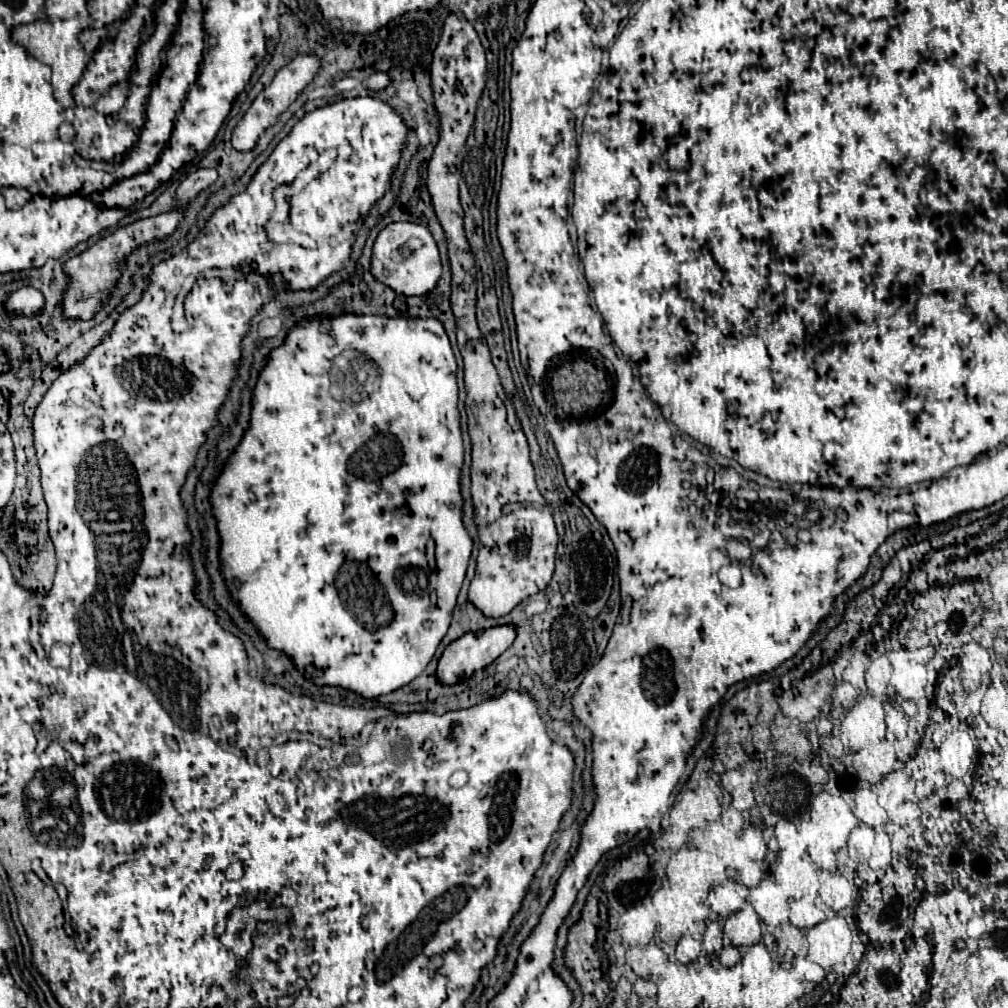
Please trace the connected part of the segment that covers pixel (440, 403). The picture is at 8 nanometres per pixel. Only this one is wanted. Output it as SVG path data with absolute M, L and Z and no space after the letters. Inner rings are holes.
M345 314L345 316L341 316L341 318L333 318L333 320L311 320L311 322L301 322L301 324L297 324L297 326L295 326L295 328L293 328L293 330L291 330L291 332L289 332L289 336L287 336L287 338L285 338L285 344L283 344L283 346L279 346L279 348L275 348L275 350L273 350L273 352L271 352L271 356L269 356L269 364L267 364L267 366L265 366L265 368L263 368L263 372L261 372L261 374L259 374L259 380L257 380L257 386L255 386L255 398L253 398L253 410L251 410L251 426L249 426L249 430L247 430L247 432L245 432L245 438L243 438L243 442L241 442L241 444L239 444L239 448L237 448L237 450L235 450L235 454L233 454L233 456L231 456L231 458L229 458L229 462L227 462L227 464L225 464L225 470L223 470L223 474L221 474L221 476L219 476L219 480L217 480L217 484L215 484L215 488L213 488L213 492L211 492L211 502L213 502L213 514L215 514L215 518L217 518L217 526L219 526L219 534L221 534L221 562L223 562L223 576L225 576L225 582L227 582L227 586L229 586L229 590L231 590L231 592L233 592L233 596L235 596L235 598L237 598L237 602L239 602L239 606L241 606L241 610L243 610L243 612L245 612L245 614L247 614L247 616L249 616L249 618L251 618L251 620L253 620L253 622L255 622L255 624L257 624L257 628L259 628L259 632L261 632L261 634L263 634L263 636L265 636L265 640L267 640L267 644L269 644L269 648L277 648L277 650L283 650L283 652L285 652L285 654L289 654L289 656L291 656L291 658L293 658L293 662L295 662L295 666L297 666L297 668L299 668L299 670L301 670L301 672L303 672L303 674L305 674L305 676L307 676L307 678L311 678L311 680L313 680L313 682L315 682L315 684L327 684L327 686L341 686L341 688L347 688L347 690L353 690L353 692L357 692L357 694L361 694L361 696L365 696L365 698L377 698L377 696L381 696L381 694L389 694L389 692L393 692L393 690L397 690L397 688L403 688L403 686L405 686L405 684L409 684L409 682L411 682L411 680L413 680L413 678L417 678L417 676L419 676L419 674L421 674L421 672L423 672L423 670L425 670L425 668L427 668L427 664L429 664L429 662L431 662L431 658L433 658L433 654L435 654L435 650L437 650L437 646L439 646L439 644L441 644L441 640L443 640L443 638L445 638L445 634L447 634L447 630L449 630L449 626L451 626L451 616L453 616L453 608L455 608L455 604L457 604L457 594L459 594L459 590L461 590L461 584L463 584L463 580L465 580L465 572L467 572L467 564L469 564L469 558L471 558L471 552L473 552L473 540L471 540L471 536L469 536L469 532L467 532L467 528L465 528L465 524L463 524L463 496L461 496L461 468L463 468L463 458L465 458L465 456L463 456L463 454L465 454L465 450L463 450L463 440L461 440L461 418L459 418L459 408L457 408L457 402L459 402L459 388L457 388L457 376L455 376L455 374L457 374L457 360L455 360L455 354L453 354L453 350L451 350L451 342L449 342L449 336L447 336L447 332L445 332L445 328L443 328L443 322L441 322L441 320L437 320L437 318L389 318L389 316L353 316L353 314ZM367 364L369 364L369 368L373 368L373 366L375 366L375 370L373 370L373 372L375 372L375 376L379 376L379 384L377 384L377 386L375 386L375 388L367 388L367 384L363 384L363 372L369 372L369 370L367 370ZM301 528L305 528L305 530L307 530L307 534L305 534L305 536L303 536L303 538L301 538L301 536L299 536L299 530L301 530Z

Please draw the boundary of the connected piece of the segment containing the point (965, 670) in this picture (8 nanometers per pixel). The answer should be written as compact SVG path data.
M977 643L965 644L962 648L962 669L959 678L963 689L973 691L976 686L987 686L990 682L992 661L989 650Z

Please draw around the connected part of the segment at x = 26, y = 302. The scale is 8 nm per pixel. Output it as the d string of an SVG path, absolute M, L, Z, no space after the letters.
M21 288L19 296L9 298L9 310L15 310L17 314L33 316L39 308L43 308L43 294L35 288Z

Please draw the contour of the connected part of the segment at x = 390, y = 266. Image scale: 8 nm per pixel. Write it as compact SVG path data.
M393 222L383 228L375 240L371 272L379 282L385 282L399 294L405 296L423 296L435 288L441 276L441 258L433 234L419 224L411 222Z

